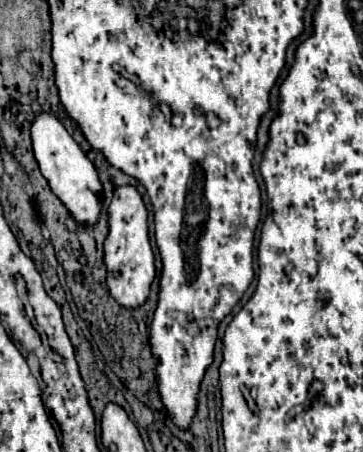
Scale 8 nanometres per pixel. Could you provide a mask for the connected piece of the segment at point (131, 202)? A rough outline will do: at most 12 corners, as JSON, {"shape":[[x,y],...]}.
{"shape":[[133,185],[115,189],[107,285],[139,307],[155,281],[149,213]]}

